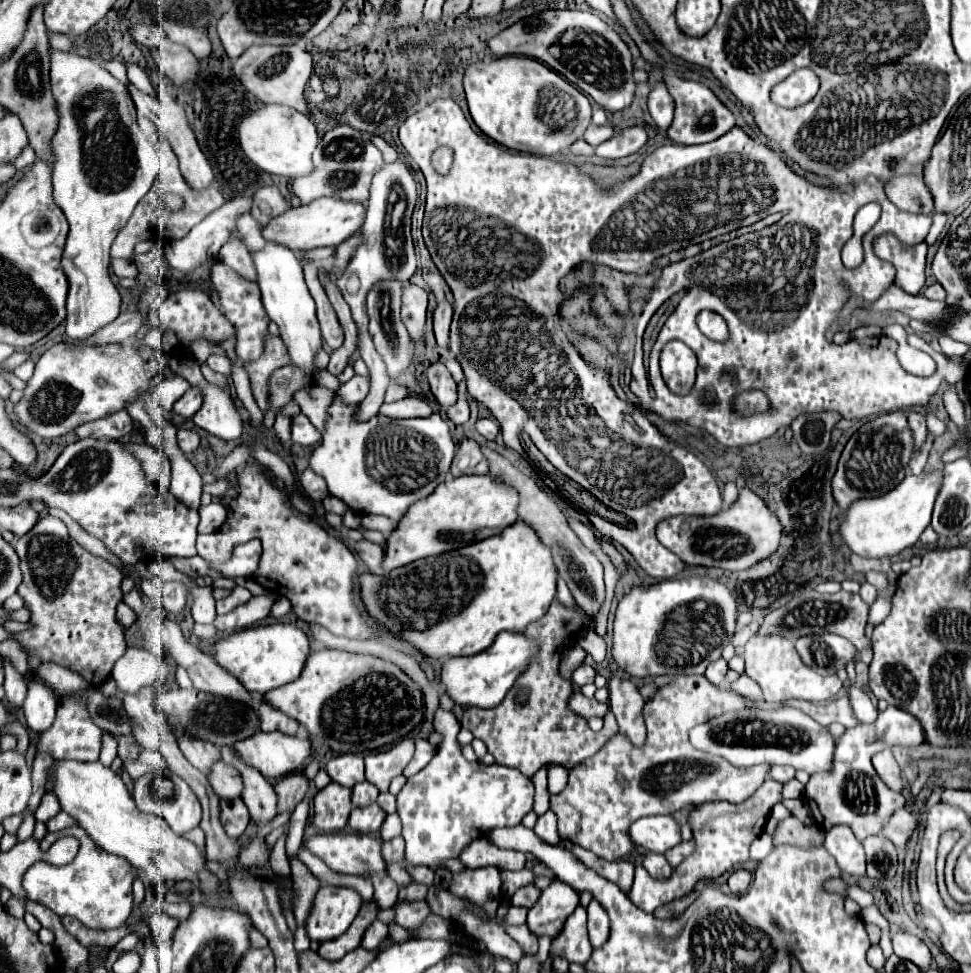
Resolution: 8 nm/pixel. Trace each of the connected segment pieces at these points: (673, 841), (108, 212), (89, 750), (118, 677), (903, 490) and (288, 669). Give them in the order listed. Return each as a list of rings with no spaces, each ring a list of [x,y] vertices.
[[[673,816],[639,818],[629,834],[637,846],[659,854],[665,854],[665,850],[671,850],[681,842],[681,828]]]
[[[51,48],[51,56],[51,88],[59,108],[59,128],[53,138],[53,152],[57,156],[53,164],[53,198],[57,206],[65,212],[71,226],[61,258],[63,272],[69,280],[65,334],[71,339],[83,340],[119,316],[121,294],[109,276],[109,250],[119,230],[131,218],[139,200],[151,190],[159,174],[159,166],[155,160],[153,144],[141,134],[135,122],[133,104],[127,88],[119,80],[115,80],[103,66],[89,58],[61,52],[55,48]]]
[[[65,700],[57,708],[57,718],[49,730],[45,730],[39,740],[37,740],[37,750],[51,754],[51,756],[63,756],[63,758],[73,758],[79,762],[97,762],[99,760],[99,750],[101,750],[101,736],[103,732],[95,722],[89,718],[85,704],[79,700]]]
[[[127,648],[125,656],[121,656],[111,672],[111,678],[117,684],[117,692],[121,696],[135,694],[143,686],[161,686],[169,680],[169,670],[163,658],[143,650],[143,648]]]
[[[925,470],[919,476],[907,474],[901,484],[897,484],[891,492],[879,498],[861,498],[853,502],[843,516],[841,522],[841,536],[847,546],[863,556],[863,558],[883,558],[895,556],[901,550],[913,546],[921,532],[931,524],[933,502],[941,490],[943,472],[941,470]]]
[[[273,624],[241,630],[219,640],[209,648],[209,654],[215,656],[217,664],[225,666],[225,670],[229,670],[249,692],[259,694],[267,694],[269,690],[289,684],[297,676],[301,676],[309,652],[309,636],[295,624]]]

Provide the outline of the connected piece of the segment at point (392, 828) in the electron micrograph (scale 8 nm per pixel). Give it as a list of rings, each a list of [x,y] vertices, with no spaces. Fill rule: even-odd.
[[[393,812],[385,818],[385,822],[381,826],[381,838],[391,840],[391,838],[397,838],[397,836],[401,836],[401,820],[399,820],[399,814]]]

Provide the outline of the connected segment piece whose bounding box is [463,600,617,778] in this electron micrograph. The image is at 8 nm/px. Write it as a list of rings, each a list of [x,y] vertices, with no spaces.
[[[555,600],[541,620],[527,626],[525,634],[535,638],[539,642],[541,650],[535,656],[535,662],[519,676],[515,686],[507,692],[505,700],[497,708],[475,708],[475,706],[471,706],[471,708],[465,708],[465,714],[463,714],[463,728],[467,728],[475,738],[485,742],[487,750],[495,756],[495,762],[503,764],[503,766],[509,766],[509,768],[517,768],[527,778],[531,778],[541,766],[545,766],[549,762],[557,762],[557,764],[561,764],[565,768],[573,768],[575,764],[583,762],[585,758],[591,758],[593,754],[597,754],[597,750],[601,750],[601,746],[613,734],[617,734],[617,722],[615,722],[613,714],[611,714],[611,718],[605,718],[605,726],[603,726],[601,732],[593,732],[587,726],[585,718],[573,714],[567,708],[567,700],[573,694],[573,684],[570,680],[561,678],[561,674],[559,674],[559,658],[561,658],[561,650],[565,648],[565,644],[573,644],[573,640],[575,640],[575,630],[573,632],[567,630],[567,622],[571,618],[579,618],[579,614],[581,614],[581,608],[569,610],[569,608],[561,606]]]

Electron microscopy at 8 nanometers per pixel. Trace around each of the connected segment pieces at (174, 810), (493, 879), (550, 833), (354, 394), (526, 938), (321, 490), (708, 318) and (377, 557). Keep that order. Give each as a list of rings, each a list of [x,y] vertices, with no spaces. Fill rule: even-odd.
[[[173,772],[145,774],[145,776],[137,778],[135,786],[133,786],[133,800],[141,812],[165,818],[175,834],[185,834],[189,830],[193,830],[195,826],[199,826],[199,822],[201,822],[201,804],[197,802],[197,796],[193,794],[191,786]],[[165,782],[169,782],[171,788]]]
[[[493,866],[485,868],[467,868],[461,874],[453,874],[453,882],[449,886],[457,898],[467,898],[485,912],[495,912],[501,898],[501,878],[499,870]]]
[[[547,810],[539,820],[537,820],[537,826],[535,826],[535,834],[543,840],[543,842],[549,842],[549,844],[559,844],[561,838],[557,834],[557,816]]]
[[[353,376],[349,382],[345,382],[345,384],[339,386],[337,398],[341,400],[341,404],[351,406],[351,404],[363,402],[363,398],[365,398],[367,392],[369,392],[369,378]]]
[[[507,926],[505,930],[513,940],[517,940],[525,948],[526,955],[537,954],[539,948],[538,937],[527,926]]]
[[[309,466],[301,472],[299,482],[301,482],[301,490],[311,500],[323,500],[329,494],[327,486],[325,486],[325,480],[319,474],[315,474],[313,470],[309,470]]]
[[[709,310],[699,312],[697,326],[707,338],[711,338],[715,342],[727,342],[729,340],[729,330],[725,326],[725,320],[715,312],[709,312]]]
[[[361,540],[361,542],[355,544],[355,552],[367,564],[369,572],[373,572],[373,574],[385,574],[383,566],[381,566],[381,562],[385,558],[385,550],[381,546],[377,546],[377,544],[369,542],[369,540]]]

